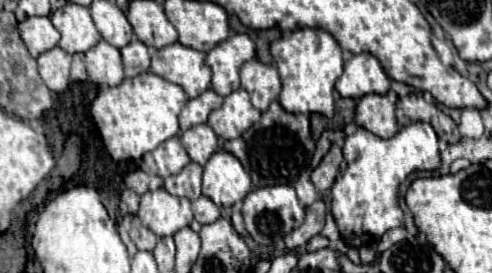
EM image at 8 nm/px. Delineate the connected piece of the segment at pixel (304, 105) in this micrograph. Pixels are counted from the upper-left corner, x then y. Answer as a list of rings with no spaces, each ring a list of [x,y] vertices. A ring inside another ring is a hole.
[[[300,28],[296,32],[291,32],[276,42],[272,42],[270,54],[276,62],[276,68],[278,68],[280,80],[282,80],[282,92],[278,96],[278,102],[282,104],[282,108],[292,114],[318,112],[318,114],[324,114],[326,118],[332,118],[332,114],[334,114],[334,84],[336,84],[338,76],[342,74],[342,66],[344,66],[342,50],[340,50],[338,42],[334,40],[334,36],[320,28]]]

